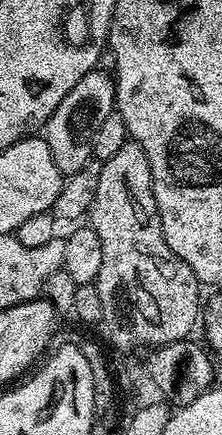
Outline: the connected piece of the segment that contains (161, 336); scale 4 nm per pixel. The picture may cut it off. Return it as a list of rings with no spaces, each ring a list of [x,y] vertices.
[[[129,142],[122,146],[122,150],[118,150],[118,154],[114,154],[109,160],[103,161],[100,165],[100,173],[98,174],[98,194],[94,194],[94,202],[90,213],[90,227],[98,234],[98,239],[102,241],[102,266],[98,269],[98,278],[95,286],[98,292],[98,298],[102,304],[102,321],[103,327],[108,327],[108,336],[113,340],[117,349],[123,350],[151,350],[160,348],[163,344],[169,344],[175,340],[186,340],[193,335],[192,331],[197,331],[198,321],[202,316],[202,304],[200,308],[200,291],[202,285],[200,279],[194,274],[194,270],[190,270],[190,266],[186,266],[186,262],[182,262],[182,258],[178,258],[178,254],[174,254],[174,250],[170,250],[170,246],[166,246],[166,238],[162,234],[162,222],[158,214],[158,206],[154,202],[154,194],[152,193],[152,175],[150,174],[150,162],[146,158],[146,154],[142,150],[142,146],[135,142]]]

